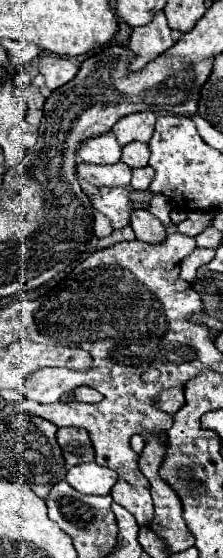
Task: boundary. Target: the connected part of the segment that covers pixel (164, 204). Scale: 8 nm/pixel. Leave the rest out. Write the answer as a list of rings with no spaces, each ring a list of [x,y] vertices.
[[[154,194],[151,198],[149,211],[154,214],[167,229],[167,222],[169,222],[170,200],[161,194]]]

